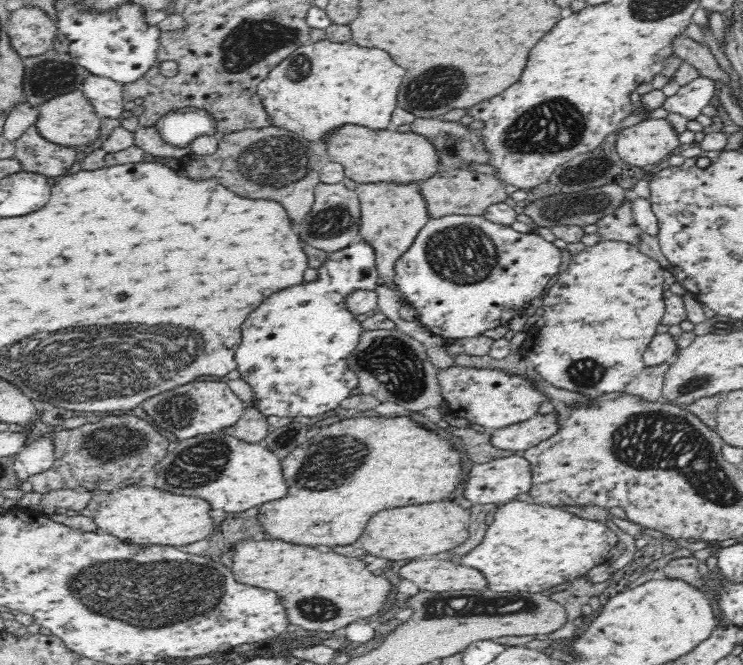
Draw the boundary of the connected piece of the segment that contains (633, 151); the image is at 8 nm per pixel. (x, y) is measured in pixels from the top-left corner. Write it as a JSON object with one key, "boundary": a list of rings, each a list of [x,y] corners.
{"boundary":[[[650,119],[620,129],[615,140],[618,156],[634,166],[648,166],[650,171],[662,166],[676,150],[679,134],[666,119]]]}

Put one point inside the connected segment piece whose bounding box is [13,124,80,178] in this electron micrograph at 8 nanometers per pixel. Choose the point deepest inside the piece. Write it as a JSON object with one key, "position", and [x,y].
{"position":[35,153]}

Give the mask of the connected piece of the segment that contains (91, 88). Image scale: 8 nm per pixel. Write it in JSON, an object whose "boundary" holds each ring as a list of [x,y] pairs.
{"boundary":[[[89,73],[82,91],[101,118],[117,118],[123,111],[123,86],[114,79]]]}

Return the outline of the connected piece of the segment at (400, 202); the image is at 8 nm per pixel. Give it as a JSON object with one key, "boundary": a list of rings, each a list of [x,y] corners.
{"boundary":[[[362,184],[362,185],[356,185],[355,187],[355,191],[357,194],[357,197],[359,198],[359,205],[360,205],[360,222],[359,222],[359,235],[362,241],[365,241],[366,244],[369,244],[375,252],[375,264],[376,264],[376,268],[377,268],[377,273],[379,274],[379,282],[381,282],[381,284],[385,284],[388,288],[391,288],[394,292],[398,293],[398,295],[400,295],[400,298],[403,298],[403,296],[401,296],[401,294],[399,294],[399,290],[398,290],[398,284],[394,283],[394,276],[396,276],[396,269],[394,269],[394,266],[397,264],[398,260],[400,260],[400,258],[402,258],[402,256],[404,256],[404,254],[406,254],[406,252],[408,252],[408,249],[410,248],[410,246],[412,246],[412,243],[414,242],[416,236],[418,236],[418,233],[420,232],[420,230],[422,230],[422,228],[424,228],[424,225],[428,222],[428,220],[430,220],[431,218],[429,217],[429,212],[425,203],[425,200],[422,198],[421,194],[418,194],[418,190],[416,190],[416,188],[418,188],[418,186],[416,186],[416,184],[408,184],[408,186],[402,186],[402,185],[382,185],[382,184]]]}

